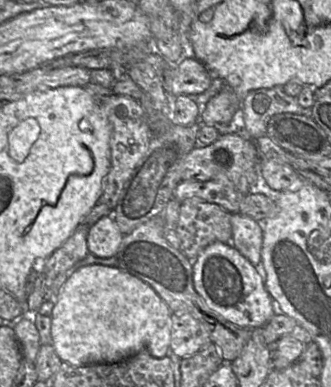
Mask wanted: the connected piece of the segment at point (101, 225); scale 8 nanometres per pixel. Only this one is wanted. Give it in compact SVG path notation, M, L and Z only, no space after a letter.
M112 215L100 218L90 227L87 235L89 253L99 258L110 258L117 254L124 235Z

